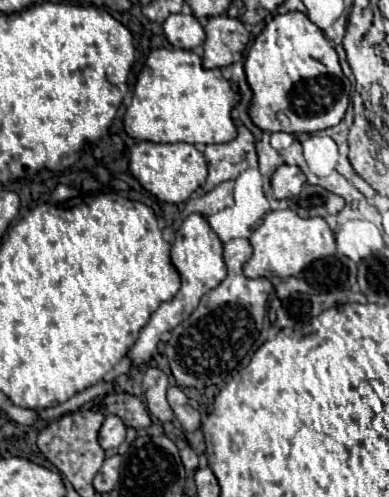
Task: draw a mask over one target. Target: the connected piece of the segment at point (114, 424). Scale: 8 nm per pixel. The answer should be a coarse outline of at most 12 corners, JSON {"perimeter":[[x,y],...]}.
{"perimeter":[[106,416],[98,440],[104,450],[118,448],[126,426],[118,416]]}

